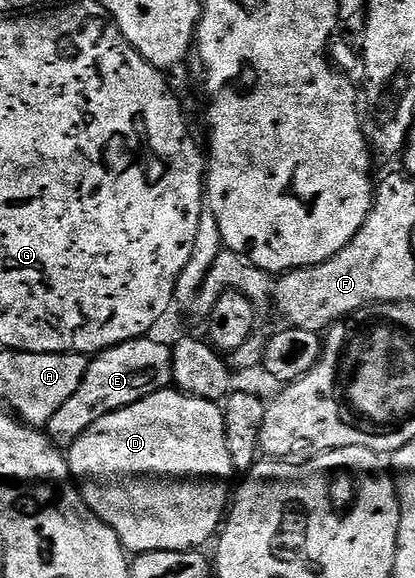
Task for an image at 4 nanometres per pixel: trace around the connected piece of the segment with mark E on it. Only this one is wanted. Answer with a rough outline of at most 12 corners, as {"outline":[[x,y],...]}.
{"outline":[[133,339],[90,359],[45,432],[77,441],[174,381],[172,347]]}

